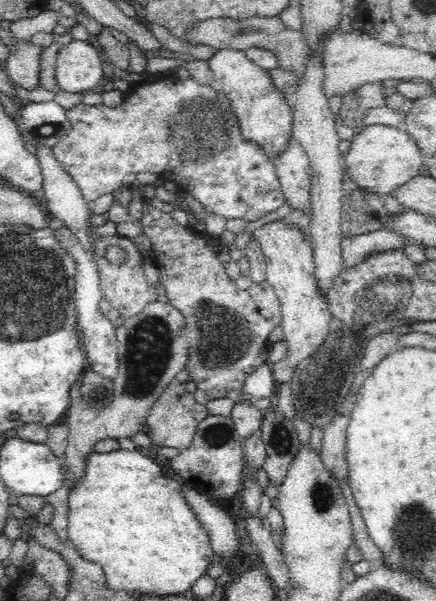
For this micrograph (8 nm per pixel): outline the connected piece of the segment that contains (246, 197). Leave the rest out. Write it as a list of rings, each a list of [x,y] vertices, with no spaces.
[[[166,77],[166,79],[162,79],[162,81],[156,81],[154,79],[149,82],[132,84],[123,95],[121,105],[117,107],[108,107],[103,103],[98,105],[86,105],[81,103],[71,109],[67,109],[66,117],[70,125],[72,125],[72,129],[70,133],[61,137],[56,145],[52,146],[52,152],[54,152],[54,156],[58,158],[58,164],[62,165],[62,170],[70,175],[72,180],[76,182],[82,193],[82,197],[87,202],[95,201],[95,199],[98,199],[98,197],[102,195],[106,195],[106,193],[110,195],[114,191],[120,189],[120,187],[122,187],[122,180],[130,173],[151,173],[159,176],[162,181],[174,182],[178,190],[181,190],[182,193],[189,194],[190,197],[198,199],[200,204],[202,204],[210,214],[224,217],[226,220],[243,219],[249,223],[276,211],[286,202],[284,201],[284,193],[282,192],[281,184],[277,177],[275,165],[271,163],[265,150],[261,149],[260,145],[245,141],[244,138],[242,138],[240,124],[238,124],[238,118],[236,118],[234,112],[232,112],[232,104],[230,104],[228,96],[226,96],[223,91],[214,90],[212,86],[202,84],[194,80],[194,78],[172,79],[172,77]]]

